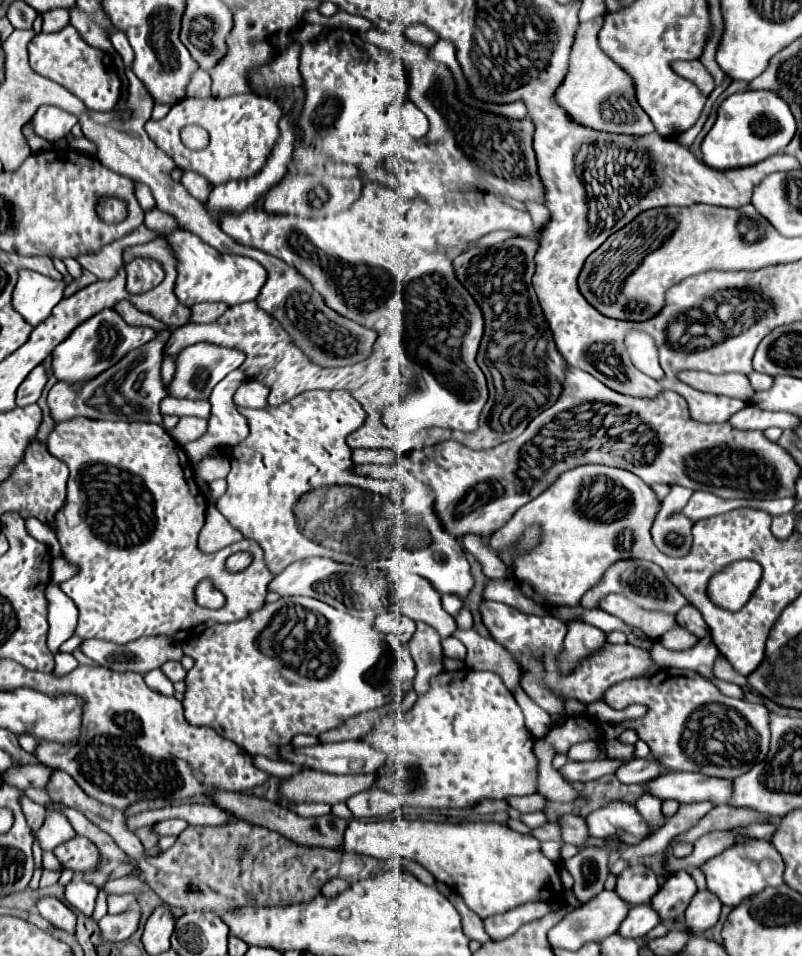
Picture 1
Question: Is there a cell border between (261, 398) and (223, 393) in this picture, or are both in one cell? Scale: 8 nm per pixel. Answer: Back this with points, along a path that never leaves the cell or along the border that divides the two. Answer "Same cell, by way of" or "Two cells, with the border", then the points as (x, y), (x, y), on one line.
Two cells, with the border (238, 407), (238, 405), (234, 402), (233, 397), (235, 391), (237, 391), (237, 389), (246, 381), (246, 378)

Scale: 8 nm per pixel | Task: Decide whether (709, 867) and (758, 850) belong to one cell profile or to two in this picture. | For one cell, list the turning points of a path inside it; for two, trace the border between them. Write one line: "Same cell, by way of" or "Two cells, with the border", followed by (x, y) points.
Same cell, by way of (741, 852)

